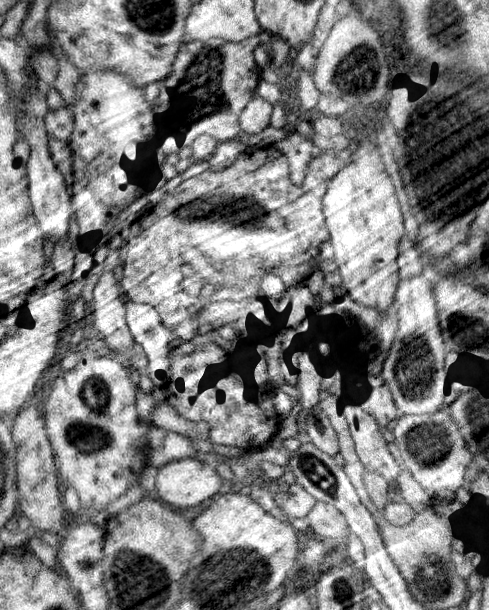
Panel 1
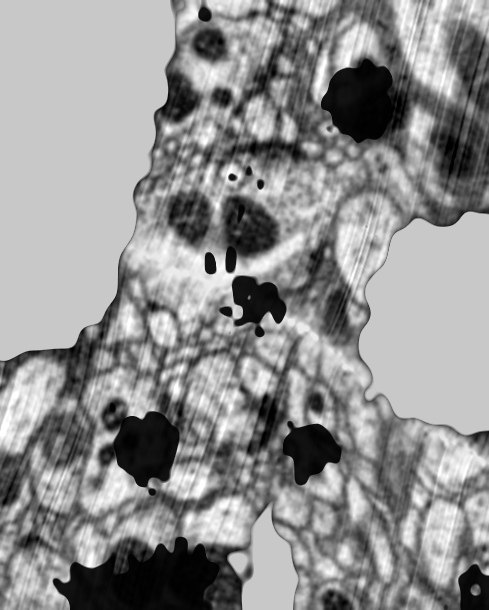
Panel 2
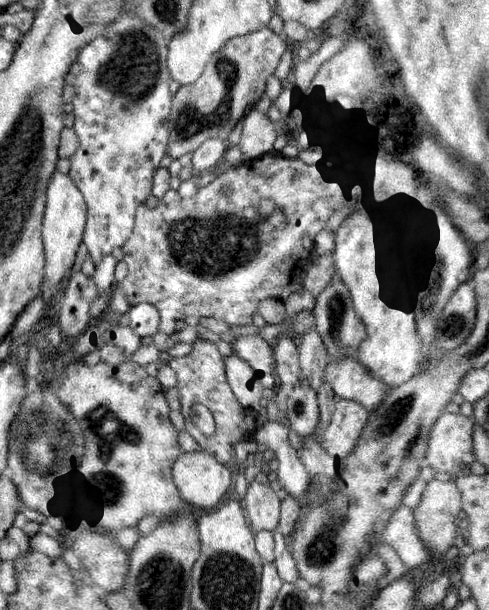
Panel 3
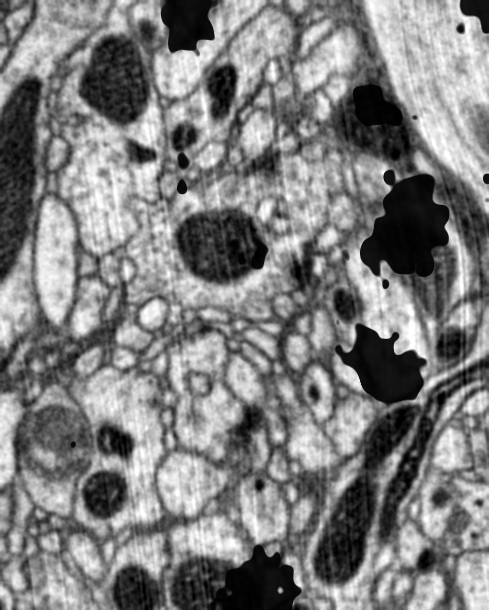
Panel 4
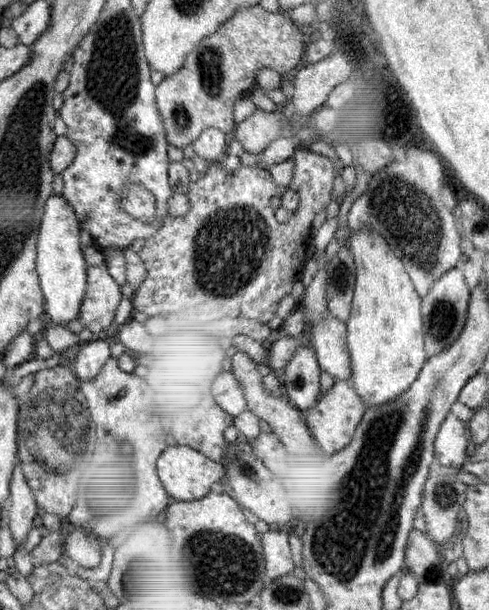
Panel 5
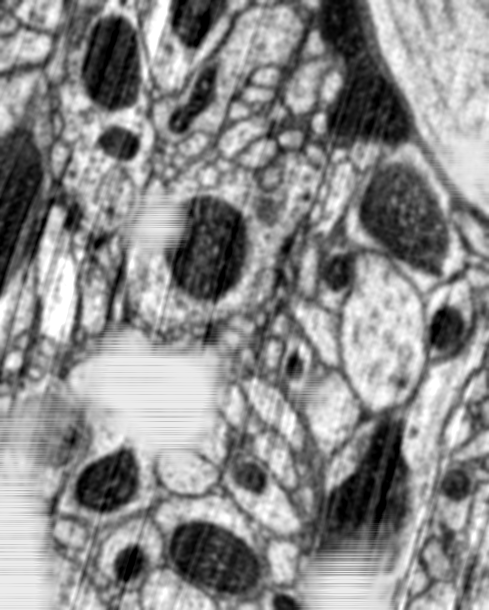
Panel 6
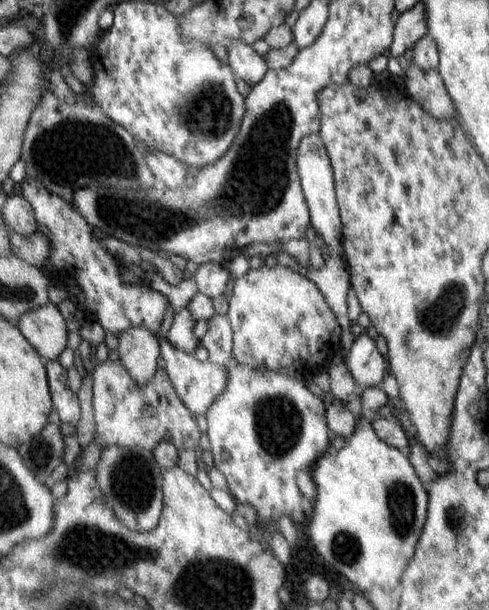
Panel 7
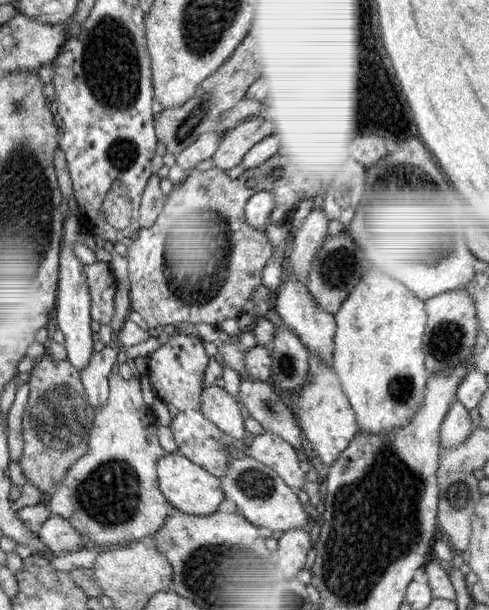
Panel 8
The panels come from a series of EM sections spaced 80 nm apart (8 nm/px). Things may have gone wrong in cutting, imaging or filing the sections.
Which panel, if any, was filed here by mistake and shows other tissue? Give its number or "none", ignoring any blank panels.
7

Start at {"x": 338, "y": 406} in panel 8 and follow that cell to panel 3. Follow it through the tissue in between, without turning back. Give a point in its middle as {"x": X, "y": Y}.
{"x": 340, "y": 437}

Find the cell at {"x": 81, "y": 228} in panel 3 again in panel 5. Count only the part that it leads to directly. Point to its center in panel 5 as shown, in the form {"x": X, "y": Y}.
{"x": 61, "y": 268}

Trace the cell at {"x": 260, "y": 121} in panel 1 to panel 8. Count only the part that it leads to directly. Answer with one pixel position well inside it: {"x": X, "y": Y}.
{"x": 238, "y": 141}

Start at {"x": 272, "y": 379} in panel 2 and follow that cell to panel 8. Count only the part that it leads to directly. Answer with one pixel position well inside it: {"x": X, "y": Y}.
{"x": 220, "y": 408}

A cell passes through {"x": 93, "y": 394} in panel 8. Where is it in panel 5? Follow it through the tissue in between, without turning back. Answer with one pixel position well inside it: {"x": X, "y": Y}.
{"x": 89, "y": 363}

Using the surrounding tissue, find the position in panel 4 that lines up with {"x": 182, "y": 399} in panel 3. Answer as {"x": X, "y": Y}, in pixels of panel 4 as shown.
{"x": 175, "y": 398}

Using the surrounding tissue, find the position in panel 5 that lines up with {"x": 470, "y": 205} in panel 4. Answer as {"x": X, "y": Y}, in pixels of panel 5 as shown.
{"x": 458, "y": 173}

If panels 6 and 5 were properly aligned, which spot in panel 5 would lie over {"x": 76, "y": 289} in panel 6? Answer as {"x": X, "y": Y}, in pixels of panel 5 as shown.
{"x": 85, "y": 286}

